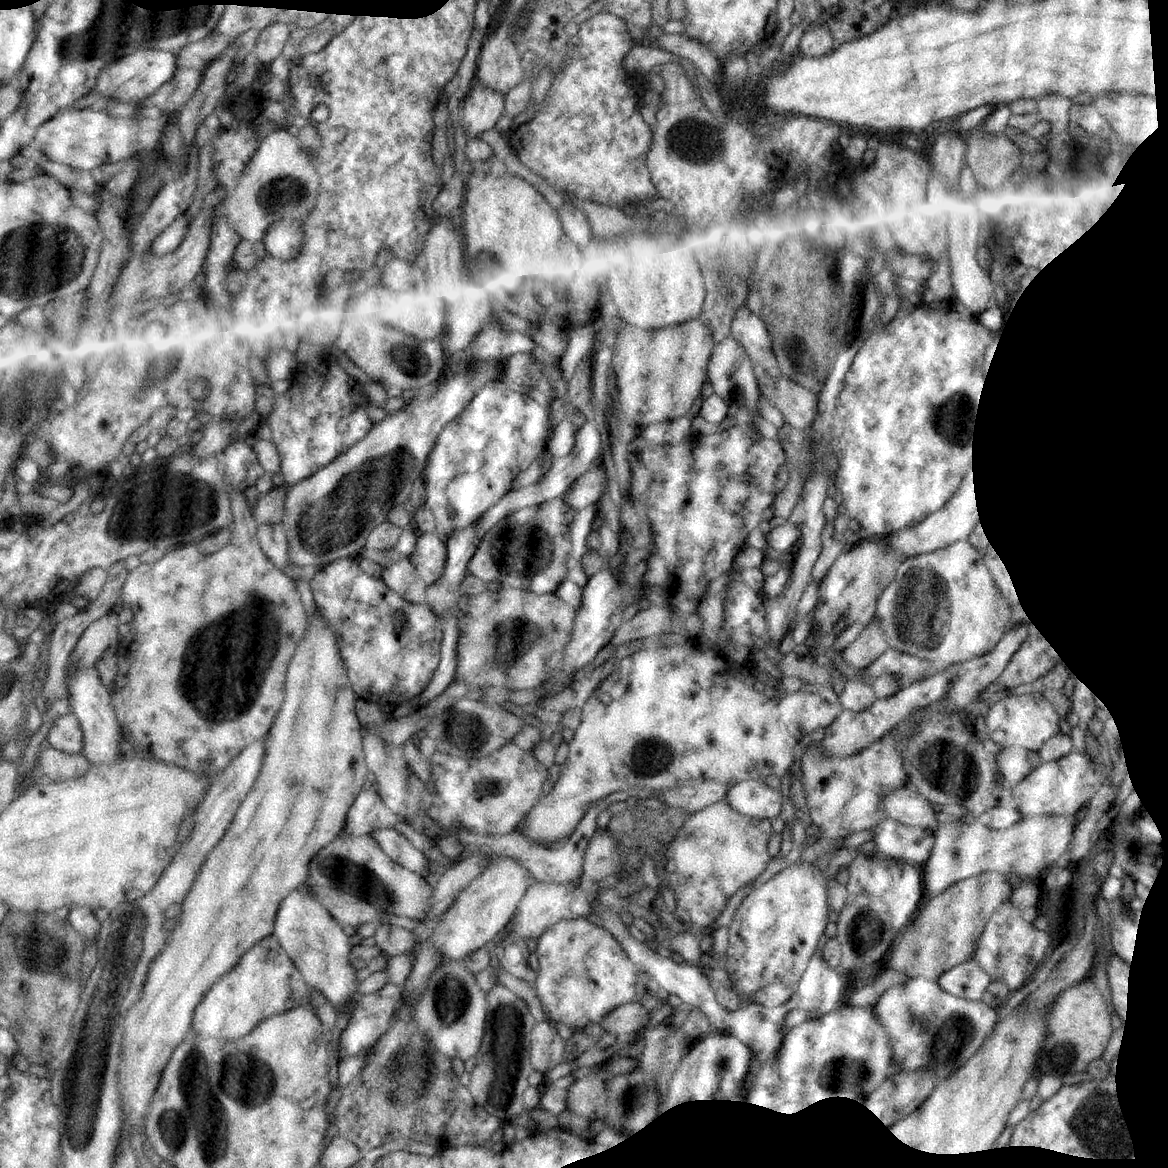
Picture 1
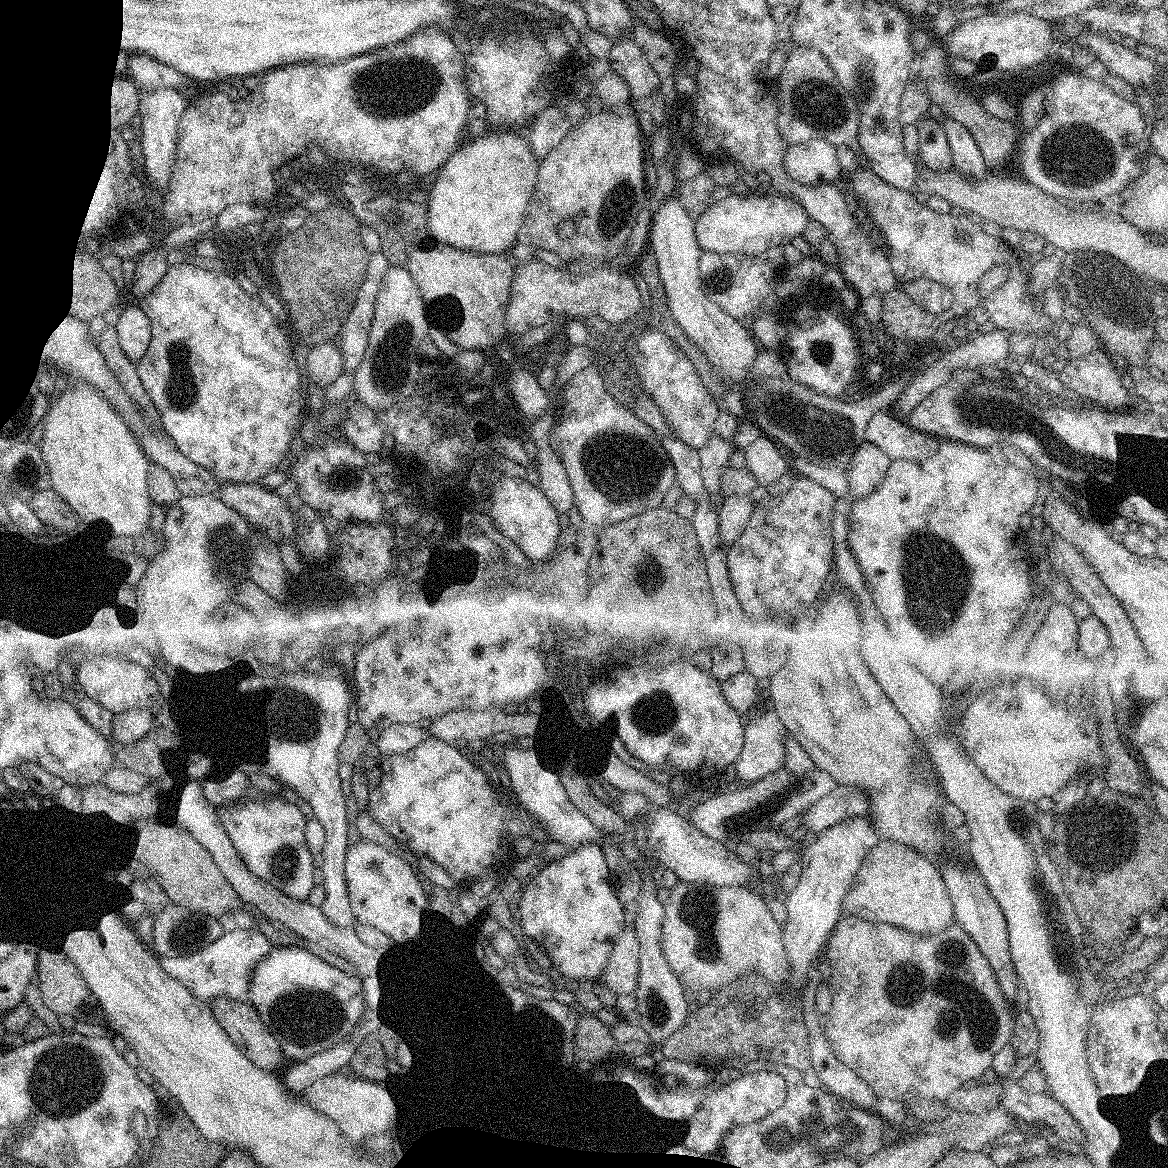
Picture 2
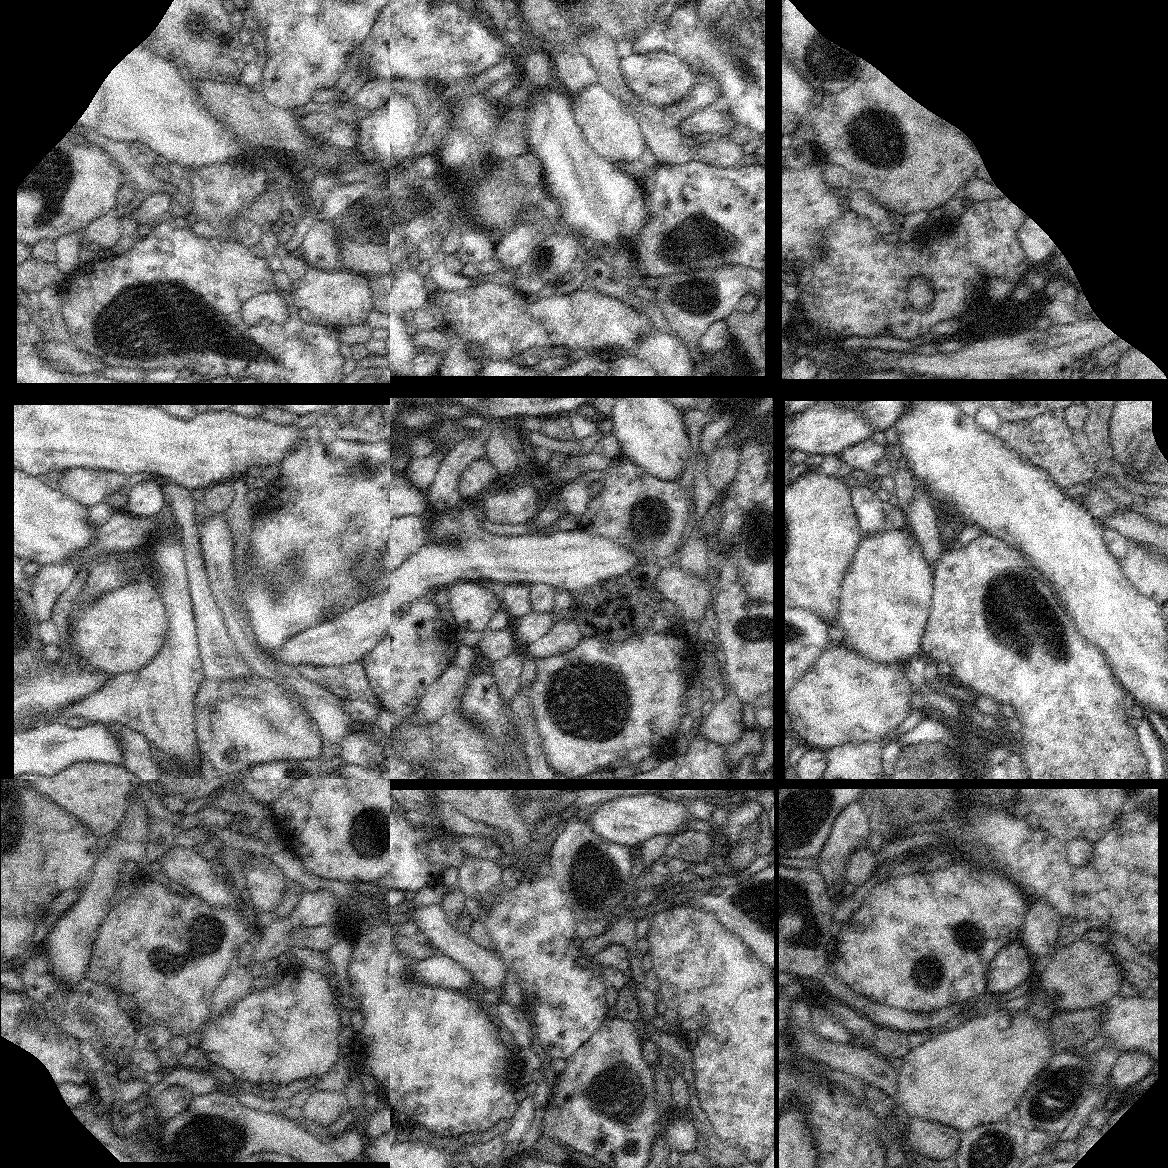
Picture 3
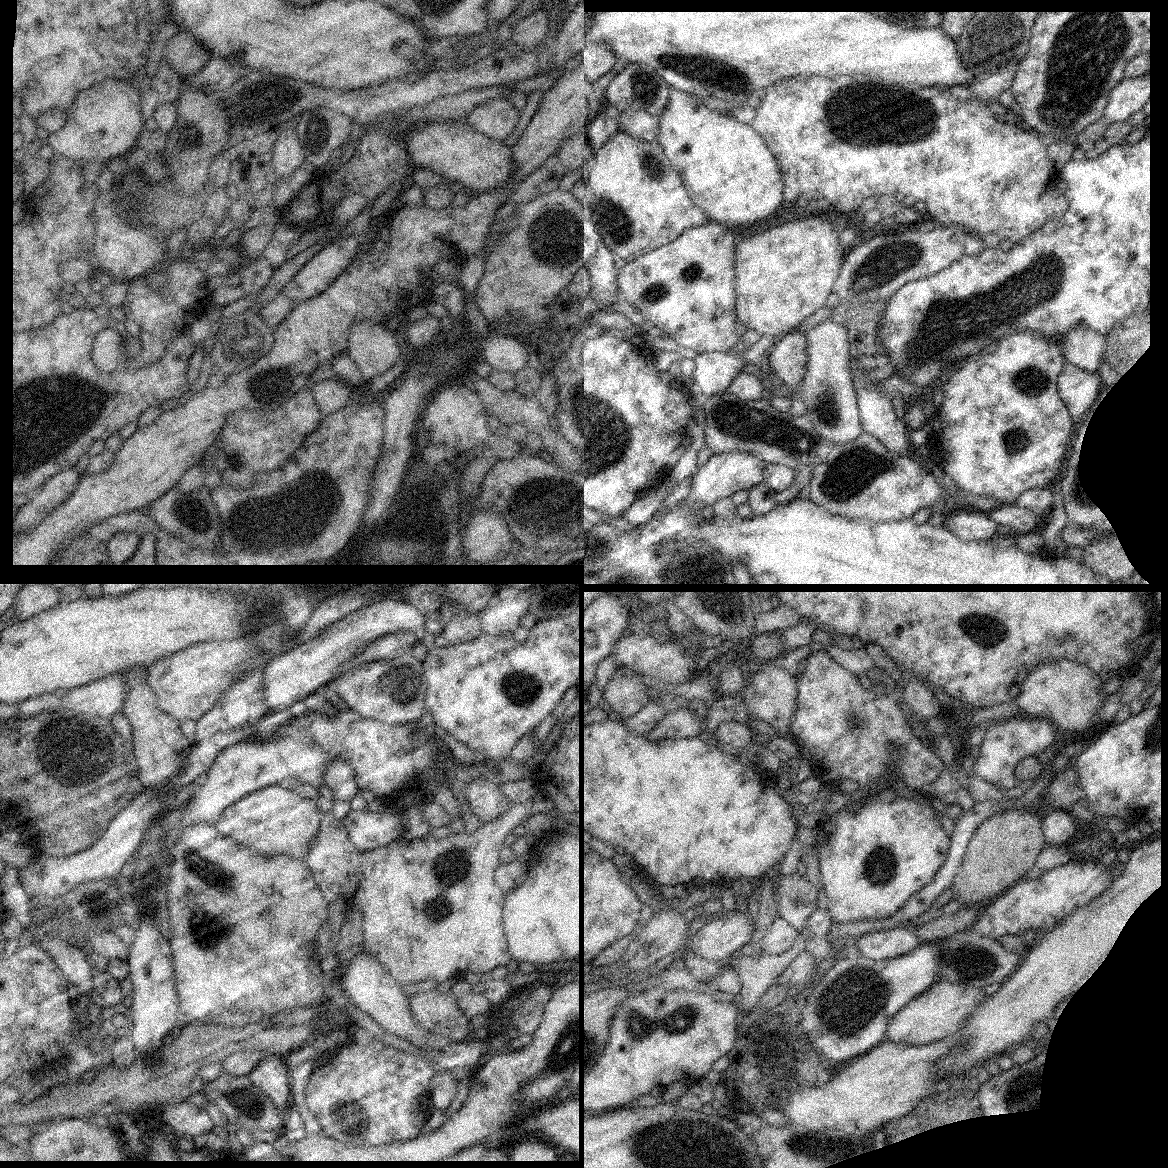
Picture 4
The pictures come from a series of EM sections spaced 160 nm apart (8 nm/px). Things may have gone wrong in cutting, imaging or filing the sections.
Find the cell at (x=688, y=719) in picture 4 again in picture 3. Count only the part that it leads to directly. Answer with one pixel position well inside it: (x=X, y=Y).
(x=438, y=971)

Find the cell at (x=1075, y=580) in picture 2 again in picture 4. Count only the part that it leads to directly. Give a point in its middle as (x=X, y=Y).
(x=34, y=598)

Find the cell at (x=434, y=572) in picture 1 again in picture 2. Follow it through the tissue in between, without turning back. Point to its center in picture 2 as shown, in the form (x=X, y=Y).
(x=715, y=458)

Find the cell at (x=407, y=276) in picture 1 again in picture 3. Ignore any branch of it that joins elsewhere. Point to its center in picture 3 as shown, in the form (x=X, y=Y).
(x=722, y=466)

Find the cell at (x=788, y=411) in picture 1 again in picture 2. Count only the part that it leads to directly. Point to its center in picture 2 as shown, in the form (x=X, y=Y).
(x=325, y=362)

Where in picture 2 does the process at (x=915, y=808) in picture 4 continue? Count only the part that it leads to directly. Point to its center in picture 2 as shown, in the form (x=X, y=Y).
(x=269, y=836)

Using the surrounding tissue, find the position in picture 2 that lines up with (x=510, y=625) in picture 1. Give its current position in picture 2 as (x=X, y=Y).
(x=644, y=553)

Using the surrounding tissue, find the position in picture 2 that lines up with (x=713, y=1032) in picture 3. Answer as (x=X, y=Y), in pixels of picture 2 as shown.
(x=298, y=599)

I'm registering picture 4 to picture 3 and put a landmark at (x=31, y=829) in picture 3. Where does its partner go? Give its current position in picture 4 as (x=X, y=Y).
(x=249, y=898)

